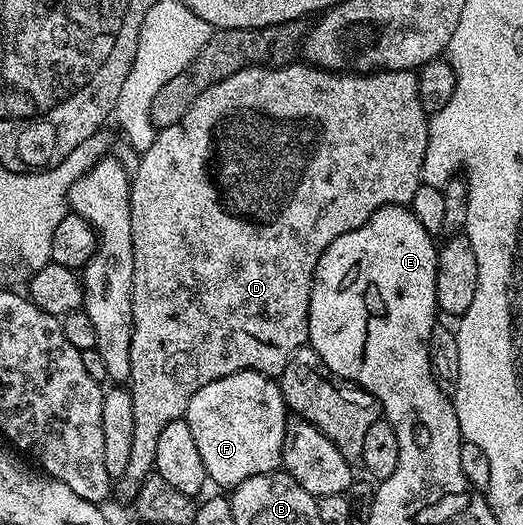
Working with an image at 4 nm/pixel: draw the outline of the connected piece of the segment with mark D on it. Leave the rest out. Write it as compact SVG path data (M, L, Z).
M290 63L276 67L252 65L246 69L235 71L235 75L227 75L227 79L207 87L207 91L203 91L203 95L199 95L189 104L187 115L183 115L183 119L179 123L171 123L171 127L158 132L155 143L151 143L151 147L147 147L147 151L140 154L138 161L141 162L138 163L137 170L132 170L129 183L129 202L131 203L131 239L133 240L135 271L133 272L133 290L131 291L131 315L133 316L131 371L129 372L127 385L131 395L131 407L135 414L135 428L133 428L131 438L131 459L127 463L127 471L123 471L123 475L116 478L115 481L115 497L118 497L121 501L136 502L139 487L143 487L145 480L154 472L155 446L159 443L159 435L163 432L163 427L167 427L167 423L175 423L184 418L187 407L191 403L195 391L199 391L199 387L207 387L207 383L215 383L215 379L223 379L227 375L238 373L244 369L254 369L256 373L266 375L280 375L284 371L293 352L306 344L309 335L309 300L311 299L311 287L313 286L313 273L317 269L323 251L327 251L327 247L331 247L331 243L335 239L339 239L339 235L343 235L355 227L363 227L363 223L367 223L367 219L371 219L371 215L375 215L375 211L379 211L384 205L408 206L413 200L415 191L419 191L419 187L423 183L421 172L423 171L423 155L427 155L430 114L426 113L423 104L420 102L418 74L414 70L382 69L375 73L347 73L344 71L333 73L330 69L320 69L318 65L297 64Z

